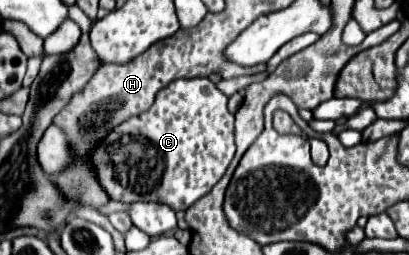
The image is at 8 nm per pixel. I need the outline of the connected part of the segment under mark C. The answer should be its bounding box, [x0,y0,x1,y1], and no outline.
[87,78,233,210]

